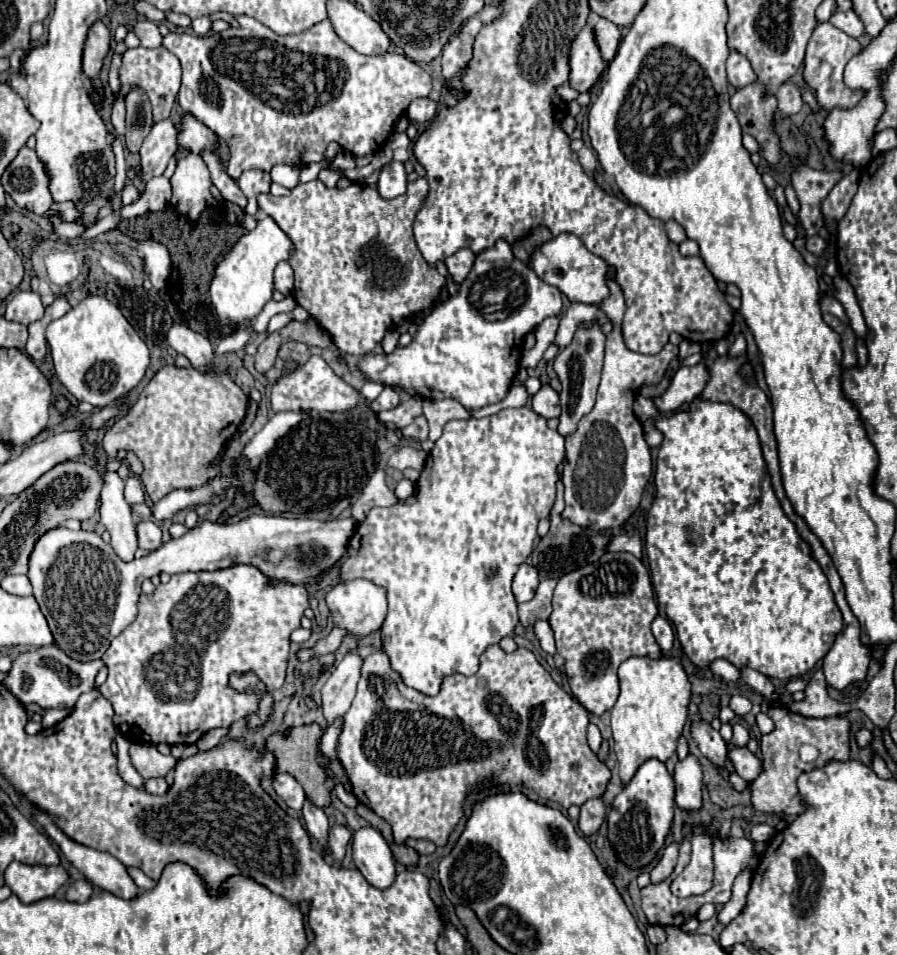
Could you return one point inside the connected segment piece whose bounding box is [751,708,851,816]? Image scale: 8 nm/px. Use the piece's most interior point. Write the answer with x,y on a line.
775,790

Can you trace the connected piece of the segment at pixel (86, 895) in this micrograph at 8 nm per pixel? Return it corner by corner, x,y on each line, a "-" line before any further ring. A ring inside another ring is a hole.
77,880
67,888
65,900
69,900
69,902
87,902
91,898
91,894
93,894
91,884
87,880

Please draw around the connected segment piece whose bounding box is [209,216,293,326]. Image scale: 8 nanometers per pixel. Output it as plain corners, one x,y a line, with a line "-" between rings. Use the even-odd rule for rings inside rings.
265,216
257,222
255,230
241,236
215,266
215,276
211,280
211,302
221,326
243,326
251,322
273,294
273,270
277,262
287,260
293,252
291,240
275,224
273,218

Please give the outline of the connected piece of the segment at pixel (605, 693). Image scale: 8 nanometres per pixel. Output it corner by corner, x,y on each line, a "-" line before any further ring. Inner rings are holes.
607,552
599,562
587,564
567,576
559,578
553,594
553,612
549,616
551,630
555,632
557,652
565,658
565,672
569,686
577,700
593,714
601,716
611,710
617,700
617,668
631,656
661,658
663,652
651,634
651,622
657,616
657,602
651,586
649,570
643,562
629,552

